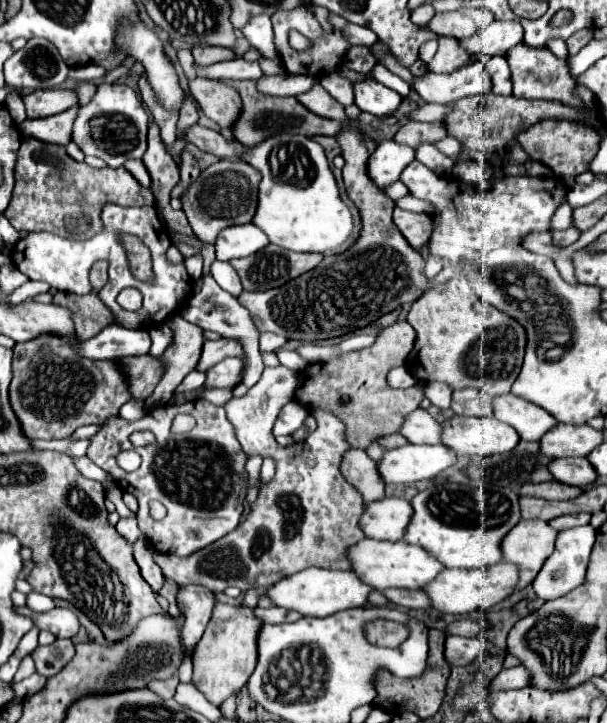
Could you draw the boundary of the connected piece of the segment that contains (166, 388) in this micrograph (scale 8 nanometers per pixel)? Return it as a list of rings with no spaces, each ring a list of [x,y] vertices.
[[[173,314],[166,322],[178,322],[178,330],[174,332],[174,345],[166,349],[162,355],[162,363],[166,363],[166,371],[162,381],[158,383],[152,397],[146,401],[146,407],[152,409],[158,403],[168,403],[174,395],[174,389],[182,383],[182,379],[196,367],[202,353],[202,329],[184,321],[179,314]]]

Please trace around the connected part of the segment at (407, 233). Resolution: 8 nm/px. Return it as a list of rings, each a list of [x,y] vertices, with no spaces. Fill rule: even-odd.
[[[396,207],[394,209],[394,223],[414,249],[420,249],[422,245],[426,245],[432,235],[432,223],[426,215],[416,215],[416,213],[402,211]]]

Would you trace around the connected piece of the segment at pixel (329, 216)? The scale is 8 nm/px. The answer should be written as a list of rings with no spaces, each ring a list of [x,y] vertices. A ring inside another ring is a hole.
[[[274,135],[274,139],[266,139],[264,143],[258,143],[256,147],[244,147],[238,159],[246,161],[248,165],[256,167],[262,173],[258,209],[252,223],[268,235],[270,243],[290,249],[290,251],[300,251],[300,253],[306,253],[306,251],[328,253],[340,247],[348,239],[352,231],[352,215],[348,207],[344,205],[344,201],[340,199],[336,179],[330,171],[324,149],[320,149],[316,141],[304,135]]]

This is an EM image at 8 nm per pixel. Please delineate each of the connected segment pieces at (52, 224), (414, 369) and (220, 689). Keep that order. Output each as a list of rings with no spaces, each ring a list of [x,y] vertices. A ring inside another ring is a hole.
[[[24,137],[16,159],[16,187],[4,217],[16,231],[46,231],[66,239],[90,239],[98,235],[104,225],[100,211],[104,203],[118,205],[154,205],[150,189],[142,187],[124,167],[94,169],[86,163],[78,163],[68,157],[60,145],[42,143],[34,137]]]
[[[442,283],[428,289],[412,303],[408,323],[416,329],[418,337],[406,367],[418,381],[442,381],[452,389],[478,387],[486,397],[496,397],[510,391],[522,369],[526,351],[524,325],[486,301],[466,301],[454,285]]]
[[[218,603],[212,611],[212,619],[202,635],[202,641],[194,651],[194,677],[192,683],[206,695],[210,703],[220,707],[226,697],[238,693],[256,667],[256,635],[262,623],[252,615],[252,609],[232,607]]]

